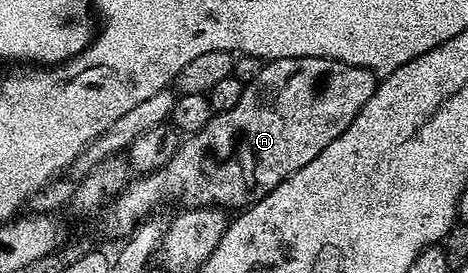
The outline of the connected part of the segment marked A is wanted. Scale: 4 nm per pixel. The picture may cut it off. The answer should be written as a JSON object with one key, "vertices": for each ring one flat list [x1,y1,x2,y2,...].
{"vertices":[[296,56,279,58,264,63,255,78,246,83,243,95,232,110,213,115,203,130,186,135,181,141,175,158,159,170,141,174,129,187,112,201,109,212,109,228,120,238,129,233,147,216,158,211,161,204,182,200,185,208,211,208,220,206,226,210,241,210,263,199,279,182,291,178,295,170,303,170,307,162,319,158,335,138,339,138,355,122,359,110,367,106,367,98,375,94,378,77,363,66,351,66,331,58]]}

